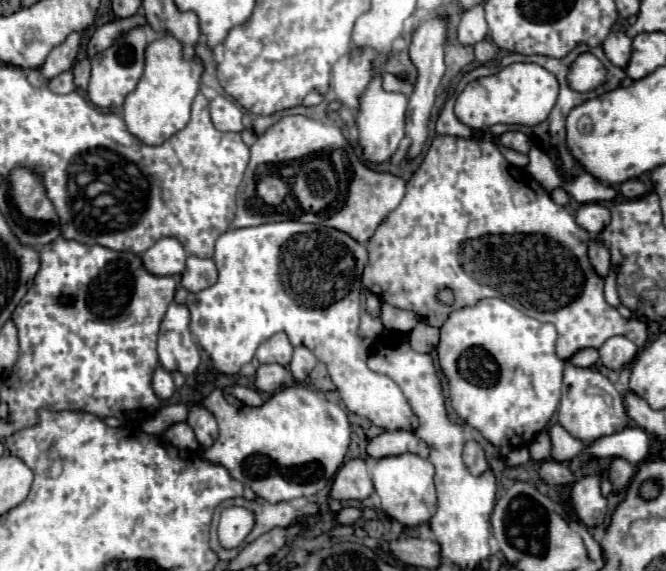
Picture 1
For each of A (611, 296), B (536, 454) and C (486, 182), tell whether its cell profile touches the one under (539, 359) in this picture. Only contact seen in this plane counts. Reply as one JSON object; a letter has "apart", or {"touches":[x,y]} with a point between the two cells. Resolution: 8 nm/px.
{"A":"apart","B":{"touches":[536,436]},"C":{"touches":[519,310]}}

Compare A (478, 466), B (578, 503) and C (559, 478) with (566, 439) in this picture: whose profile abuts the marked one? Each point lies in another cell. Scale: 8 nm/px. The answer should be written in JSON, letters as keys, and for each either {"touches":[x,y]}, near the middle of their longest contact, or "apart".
{"A":"apart","B":"apart","C":{"touches":[557,461]}}

